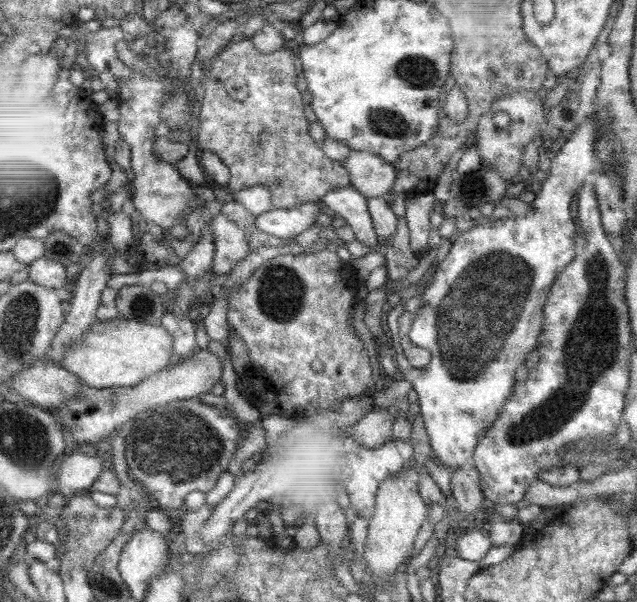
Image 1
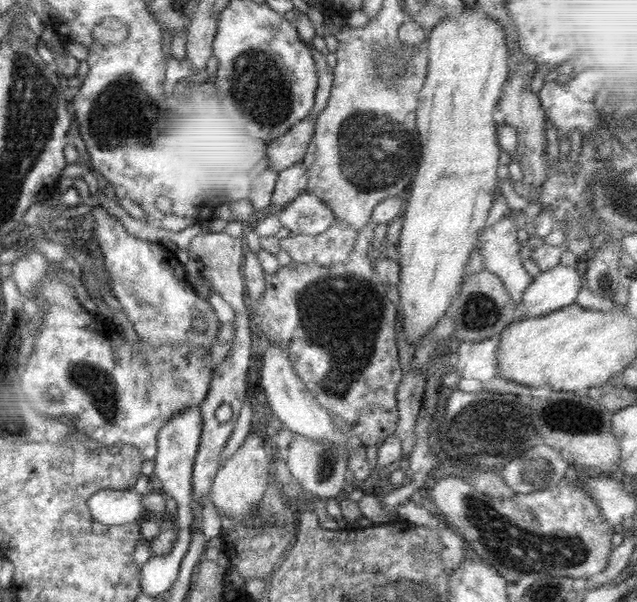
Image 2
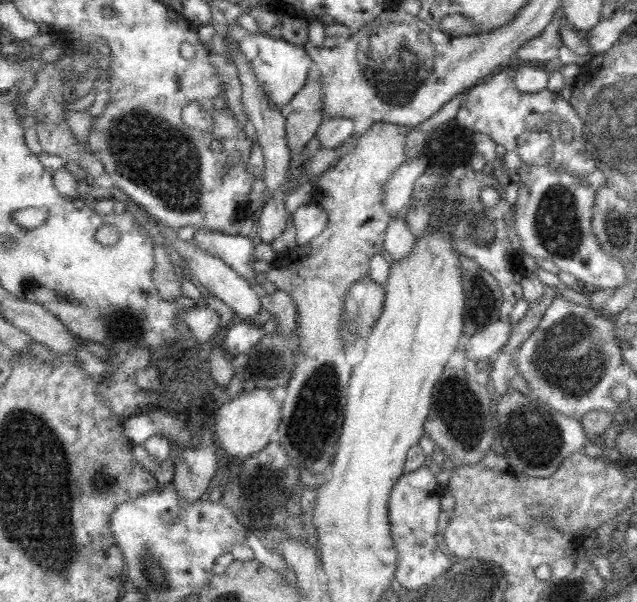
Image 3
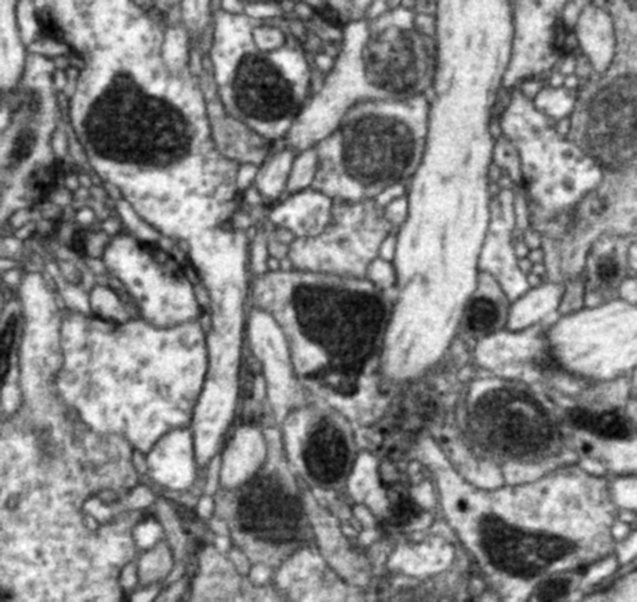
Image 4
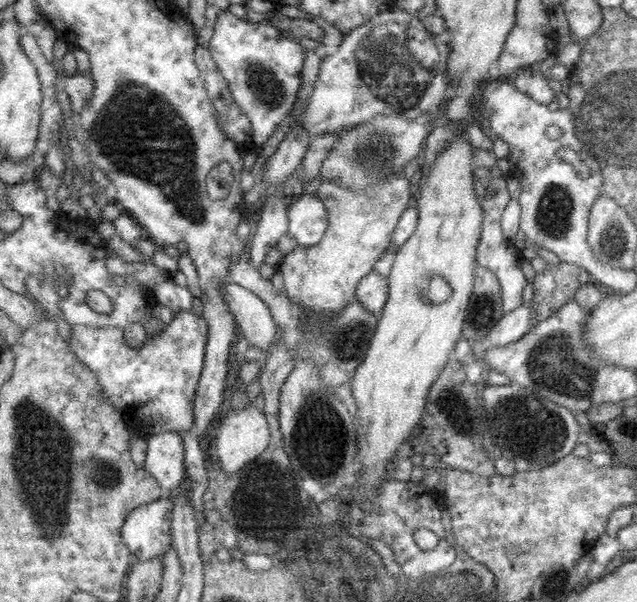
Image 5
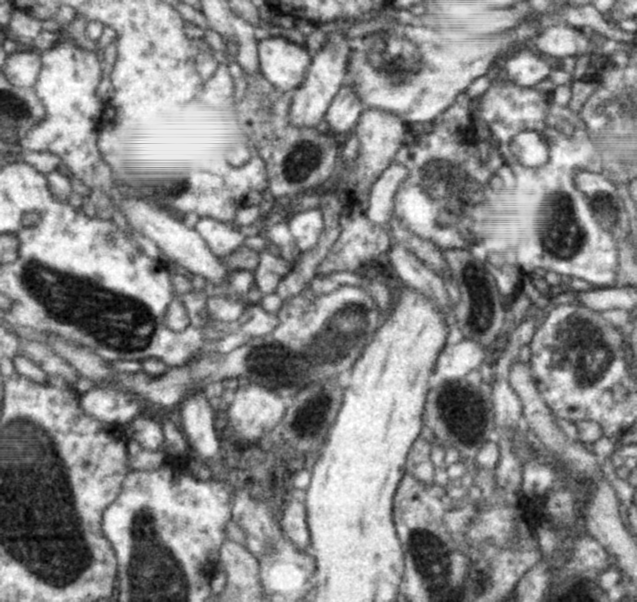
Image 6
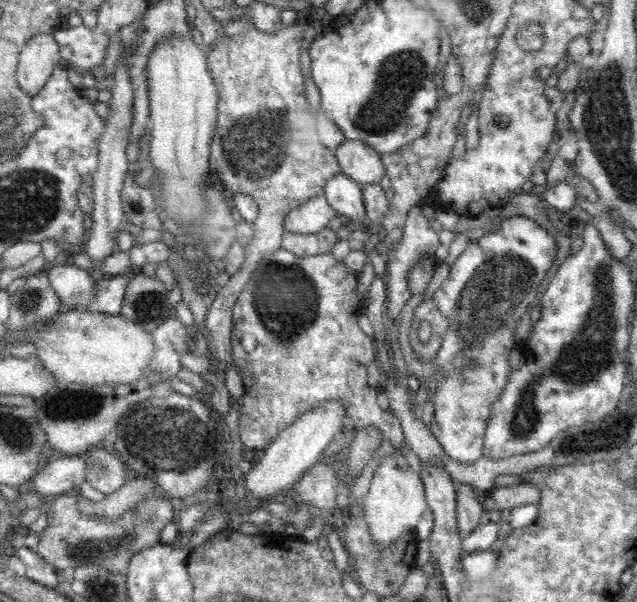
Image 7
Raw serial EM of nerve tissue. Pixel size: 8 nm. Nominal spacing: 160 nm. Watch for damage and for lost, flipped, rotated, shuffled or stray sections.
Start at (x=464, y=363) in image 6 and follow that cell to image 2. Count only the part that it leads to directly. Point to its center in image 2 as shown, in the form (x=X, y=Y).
(x=557, y=288)

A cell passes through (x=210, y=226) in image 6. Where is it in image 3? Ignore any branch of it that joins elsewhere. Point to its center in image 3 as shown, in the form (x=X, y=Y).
(x=237, y=251)

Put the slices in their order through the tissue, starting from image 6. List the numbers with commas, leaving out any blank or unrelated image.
6, 3, 5, 4, 2, 7, 1

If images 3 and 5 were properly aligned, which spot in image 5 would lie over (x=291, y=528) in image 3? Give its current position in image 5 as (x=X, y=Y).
(x=294, y=528)

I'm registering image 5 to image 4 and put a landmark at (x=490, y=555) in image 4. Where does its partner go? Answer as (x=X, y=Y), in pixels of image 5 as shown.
(x=493, y=549)

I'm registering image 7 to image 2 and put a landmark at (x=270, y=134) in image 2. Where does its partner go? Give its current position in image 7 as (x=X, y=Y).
(x=366, y=136)

